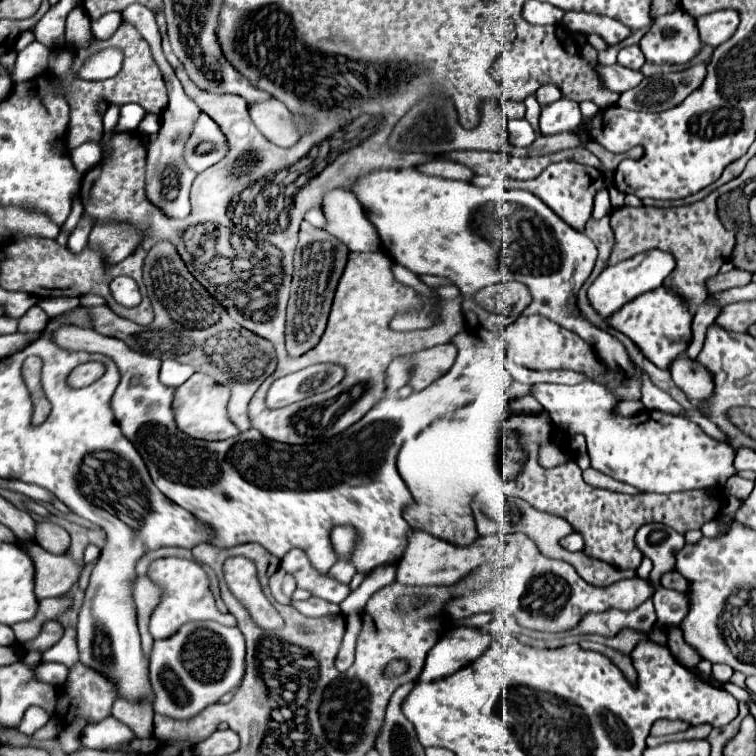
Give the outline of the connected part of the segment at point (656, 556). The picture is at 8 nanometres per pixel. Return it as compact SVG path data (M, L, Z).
M645 524L635 534L637 548L653 560L651 580L659 582L665 572L674 570L675 556L685 546L683 534L665 524Z

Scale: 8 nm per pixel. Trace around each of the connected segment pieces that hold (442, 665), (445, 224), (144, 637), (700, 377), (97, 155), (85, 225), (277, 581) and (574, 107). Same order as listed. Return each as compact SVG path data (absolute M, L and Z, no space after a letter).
M449 628L429 650L419 682L433 682L451 676L465 664L473 662L473 658L481 656L491 642L493 636L479 632L477 628Z
M415 168L367 174L355 182L353 190L355 190L355 196L361 200L361 204L365 204L365 212L369 212L369 220L373 220L373 224L377 226L383 252L391 256L395 262L403 264L417 276L433 274L433 276L447 278L461 290L463 296L471 296L477 290L485 288L487 284L497 284L505 280L517 280L525 284L533 300L523 314L525 316L541 314L557 322L559 326L575 332L577 336L581 336L593 348L595 356L607 368L607 372L609 374L617 372L617 382L613 386L607 386L607 390L619 402L641 400L641 372L631 364L623 344L611 334L583 320L575 302L575 292L589 278L597 258L597 248L593 240L587 238L583 232L571 228L569 224L565 224L537 196L525 190L507 190L505 196L497 200L495 196L491 196L487 188L477 188L471 182L461 182L461 180L425 176Z
M137 578L135 586L133 586L133 600L137 604L137 624L143 654L145 654L147 660L151 656L151 648L153 648L153 642L155 642L149 632L151 610L157 606L159 596L161 596L161 590L149 578Z
M679 356L671 364L669 372L673 376L673 382L681 390L685 390L687 396L697 396L701 394L701 390L703 390L703 398L711 396L711 390L713 390L711 376L705 370L701 370L695 360L689 360L687 356Z
M95 140L85 142L85 144L77 146L75 150L71 150L69 156L71 156L75 170L83 174L85 170L93 168L93 164L97 164L97 160L101 160L101 144Z
M81 218L81 220L79 220L79 224L77 224L77 228L75 228L75 232L69 236L67 248L69 248L71 252L75 252L75 254L83 252L83 250L85 250L85 246L87 246L87 238L89 238L91 228L93 228L93 224L89 224L89 220Z
M279 568L279 570L269 578L269 588L271 588L273 598L275 598L279 604L289 604L289 598L287 598L287 596L283 596L283 592L281 592L283 576L285 576L285 570L283 570L283 568Z
M557 100L541 110L539 128L543 134L573 132L583 122L579 104L573 100Z

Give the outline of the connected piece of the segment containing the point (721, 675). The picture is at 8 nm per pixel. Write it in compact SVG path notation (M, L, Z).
M713 664L713 678L719 682L729 682L733 676L733 668L727 664Z

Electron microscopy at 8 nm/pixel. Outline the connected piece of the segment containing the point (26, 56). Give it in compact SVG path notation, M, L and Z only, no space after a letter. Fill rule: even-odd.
M31 42L29 48L23 48L19 52L15 70L11 74L11 80L27 80L37 74L44 74L48 70L48 58L50 49L39 42Z

